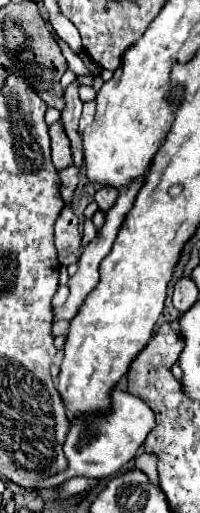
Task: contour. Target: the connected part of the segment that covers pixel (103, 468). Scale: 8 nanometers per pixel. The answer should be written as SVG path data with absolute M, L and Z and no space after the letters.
M115 389L113 409L109 415L97 415L97 417L85 417L85 419L71 421L69 435L63 445L63 451L68 460L67 469L53 477L37 481L35 489L57 487L63 481L76 476L107 479L119 473L137 455L137 449L143 445L145 437L149 435L153 427L155 427L155 415L149 409L149 405L127 391Z

